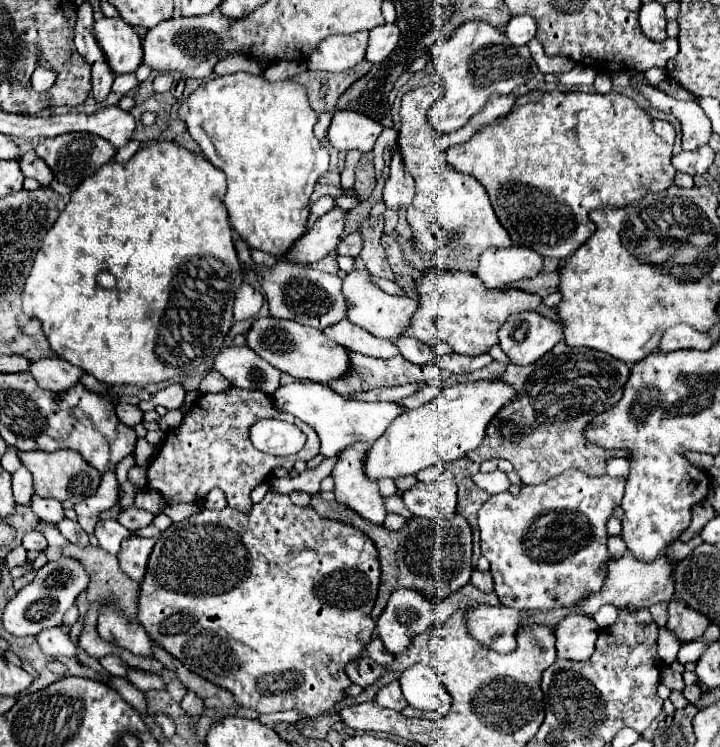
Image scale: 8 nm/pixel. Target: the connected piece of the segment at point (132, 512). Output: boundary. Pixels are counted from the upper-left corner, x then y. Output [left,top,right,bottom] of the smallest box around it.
[117,505,153,531]

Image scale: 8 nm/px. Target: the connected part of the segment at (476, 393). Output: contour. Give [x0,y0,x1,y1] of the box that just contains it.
[365,379,517,481]

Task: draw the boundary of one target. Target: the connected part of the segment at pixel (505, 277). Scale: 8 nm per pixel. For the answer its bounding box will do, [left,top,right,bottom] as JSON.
[477,247,543,289]

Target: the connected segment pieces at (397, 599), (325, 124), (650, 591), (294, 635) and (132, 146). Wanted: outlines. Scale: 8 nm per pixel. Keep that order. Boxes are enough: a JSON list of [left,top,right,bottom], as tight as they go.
[[377,589,435,655],[315,111,333,143],[579,551,673,615],[137,491,381,719],[115,141,141,163]]

